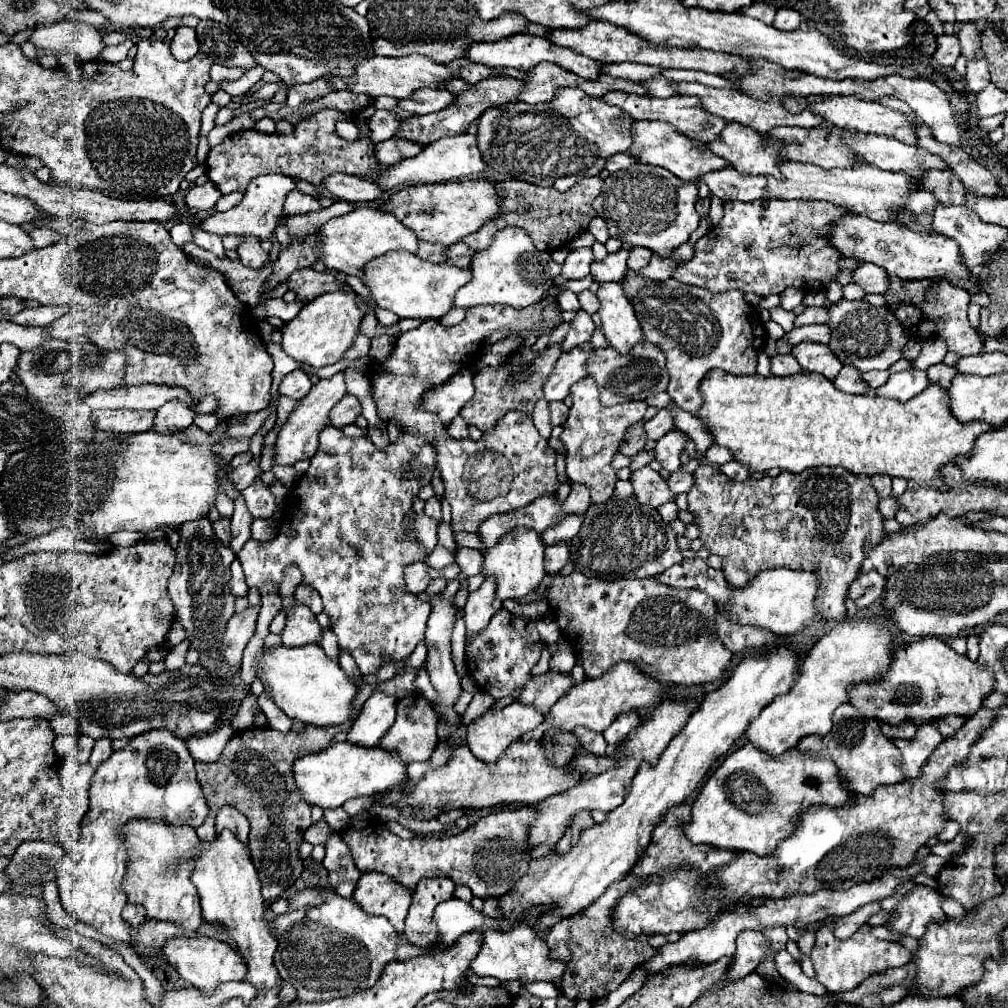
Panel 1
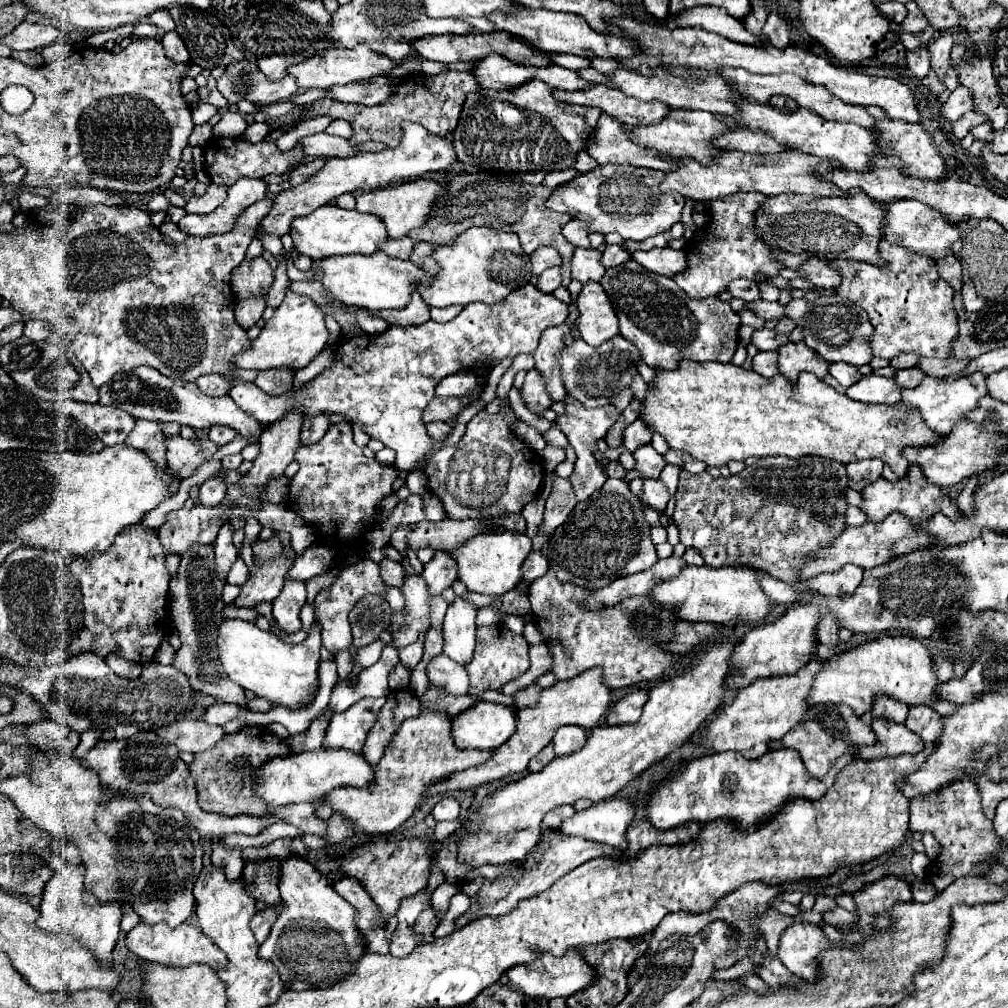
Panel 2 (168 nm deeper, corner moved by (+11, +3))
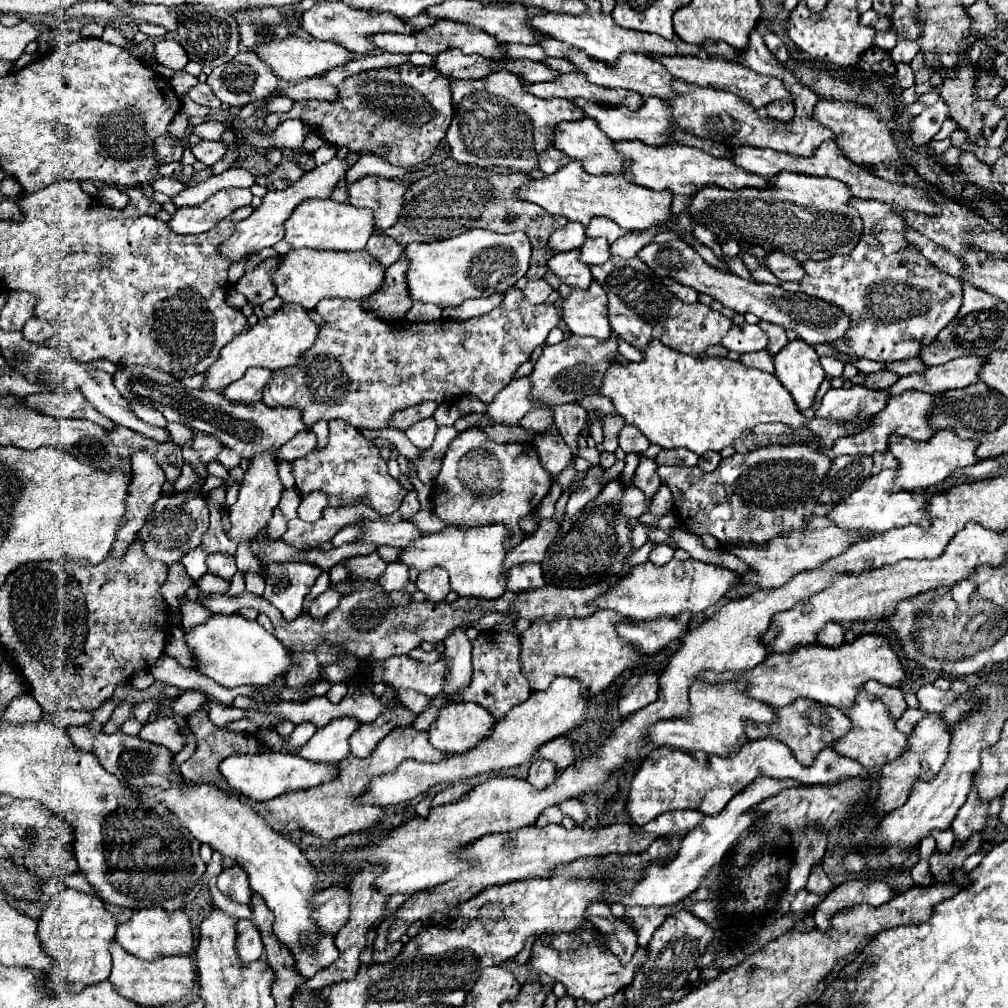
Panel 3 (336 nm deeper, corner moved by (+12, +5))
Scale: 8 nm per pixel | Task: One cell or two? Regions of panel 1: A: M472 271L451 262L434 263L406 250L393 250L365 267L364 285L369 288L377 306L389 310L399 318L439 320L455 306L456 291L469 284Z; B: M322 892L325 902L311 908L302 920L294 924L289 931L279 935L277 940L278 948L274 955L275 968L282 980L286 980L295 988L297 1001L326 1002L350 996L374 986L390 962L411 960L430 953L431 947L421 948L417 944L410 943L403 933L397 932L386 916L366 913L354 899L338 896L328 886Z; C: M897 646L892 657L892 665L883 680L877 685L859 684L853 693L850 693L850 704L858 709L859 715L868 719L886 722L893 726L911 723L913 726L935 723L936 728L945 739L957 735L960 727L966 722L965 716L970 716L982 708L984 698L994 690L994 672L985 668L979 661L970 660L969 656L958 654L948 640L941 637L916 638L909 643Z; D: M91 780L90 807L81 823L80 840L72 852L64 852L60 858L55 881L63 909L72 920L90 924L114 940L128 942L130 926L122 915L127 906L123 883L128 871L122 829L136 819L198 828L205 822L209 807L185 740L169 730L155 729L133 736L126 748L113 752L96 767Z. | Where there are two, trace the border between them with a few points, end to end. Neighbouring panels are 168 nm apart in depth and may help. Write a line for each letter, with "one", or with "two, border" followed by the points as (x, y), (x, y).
A: one
B: one
C: two, border (964, 717), (962, 715), (948, 714), (940, 718), (936, 723)
D: one

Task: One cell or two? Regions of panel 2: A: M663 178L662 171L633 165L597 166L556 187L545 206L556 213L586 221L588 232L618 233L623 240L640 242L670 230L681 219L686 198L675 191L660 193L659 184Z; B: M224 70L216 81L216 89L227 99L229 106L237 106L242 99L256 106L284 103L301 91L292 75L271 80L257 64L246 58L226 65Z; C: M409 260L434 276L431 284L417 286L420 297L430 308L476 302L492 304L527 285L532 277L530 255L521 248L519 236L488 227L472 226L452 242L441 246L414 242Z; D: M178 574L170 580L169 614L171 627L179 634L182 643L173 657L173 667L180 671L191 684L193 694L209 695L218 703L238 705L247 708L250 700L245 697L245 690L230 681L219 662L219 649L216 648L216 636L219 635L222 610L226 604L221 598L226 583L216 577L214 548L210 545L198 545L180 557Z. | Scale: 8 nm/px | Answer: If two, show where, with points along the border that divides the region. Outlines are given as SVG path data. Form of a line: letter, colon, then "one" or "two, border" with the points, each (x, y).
A: one
B: one
C: two, border (436, 246), (430, 255), (439, 266), (439, 270), (433, 275)
D: one

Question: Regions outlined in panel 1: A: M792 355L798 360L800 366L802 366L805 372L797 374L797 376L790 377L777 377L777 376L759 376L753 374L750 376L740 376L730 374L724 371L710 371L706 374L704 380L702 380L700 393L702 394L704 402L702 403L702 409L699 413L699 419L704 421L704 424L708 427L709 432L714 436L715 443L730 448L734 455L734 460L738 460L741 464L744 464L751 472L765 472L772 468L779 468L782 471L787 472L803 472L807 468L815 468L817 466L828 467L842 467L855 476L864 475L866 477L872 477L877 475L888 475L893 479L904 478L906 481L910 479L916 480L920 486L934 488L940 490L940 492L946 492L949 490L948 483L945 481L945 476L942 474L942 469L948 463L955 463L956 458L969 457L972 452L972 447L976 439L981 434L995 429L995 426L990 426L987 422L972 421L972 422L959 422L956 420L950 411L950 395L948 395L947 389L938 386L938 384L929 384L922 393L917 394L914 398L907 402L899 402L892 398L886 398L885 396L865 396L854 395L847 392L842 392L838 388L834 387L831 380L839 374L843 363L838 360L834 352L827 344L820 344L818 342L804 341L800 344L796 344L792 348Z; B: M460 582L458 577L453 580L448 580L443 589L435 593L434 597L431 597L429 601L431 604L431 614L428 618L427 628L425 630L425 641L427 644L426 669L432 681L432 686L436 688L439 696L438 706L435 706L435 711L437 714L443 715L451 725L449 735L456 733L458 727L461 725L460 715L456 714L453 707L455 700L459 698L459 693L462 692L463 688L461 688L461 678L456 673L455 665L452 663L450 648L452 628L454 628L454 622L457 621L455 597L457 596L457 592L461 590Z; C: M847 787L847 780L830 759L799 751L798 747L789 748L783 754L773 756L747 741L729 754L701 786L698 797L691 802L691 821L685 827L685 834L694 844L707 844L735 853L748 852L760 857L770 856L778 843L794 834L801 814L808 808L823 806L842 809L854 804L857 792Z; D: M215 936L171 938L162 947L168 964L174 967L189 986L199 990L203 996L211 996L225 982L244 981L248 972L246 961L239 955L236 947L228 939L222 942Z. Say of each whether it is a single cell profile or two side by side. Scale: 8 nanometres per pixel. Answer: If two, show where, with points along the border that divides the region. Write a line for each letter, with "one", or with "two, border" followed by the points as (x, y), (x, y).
A: two, border (805, 371), (822, 373), (830, 380)
B: one
C: one
D: one

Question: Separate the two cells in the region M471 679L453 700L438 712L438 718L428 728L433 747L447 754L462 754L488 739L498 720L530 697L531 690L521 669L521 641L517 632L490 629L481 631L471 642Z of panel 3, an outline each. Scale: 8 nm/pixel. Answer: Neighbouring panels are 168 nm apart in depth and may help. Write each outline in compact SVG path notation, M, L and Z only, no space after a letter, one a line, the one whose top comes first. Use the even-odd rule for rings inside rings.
M490 629L481 631L471 645L471 679L453 700L478 703L478 706L490 711L496 720L503 719L510 709L526 701L531 694L521 669L520 635L517 632Z
M449 700L438 712L438 718L428 728L428 736L433 747L447 754L462 754L488 739L493 734L498 720L490 711L478 703Z

